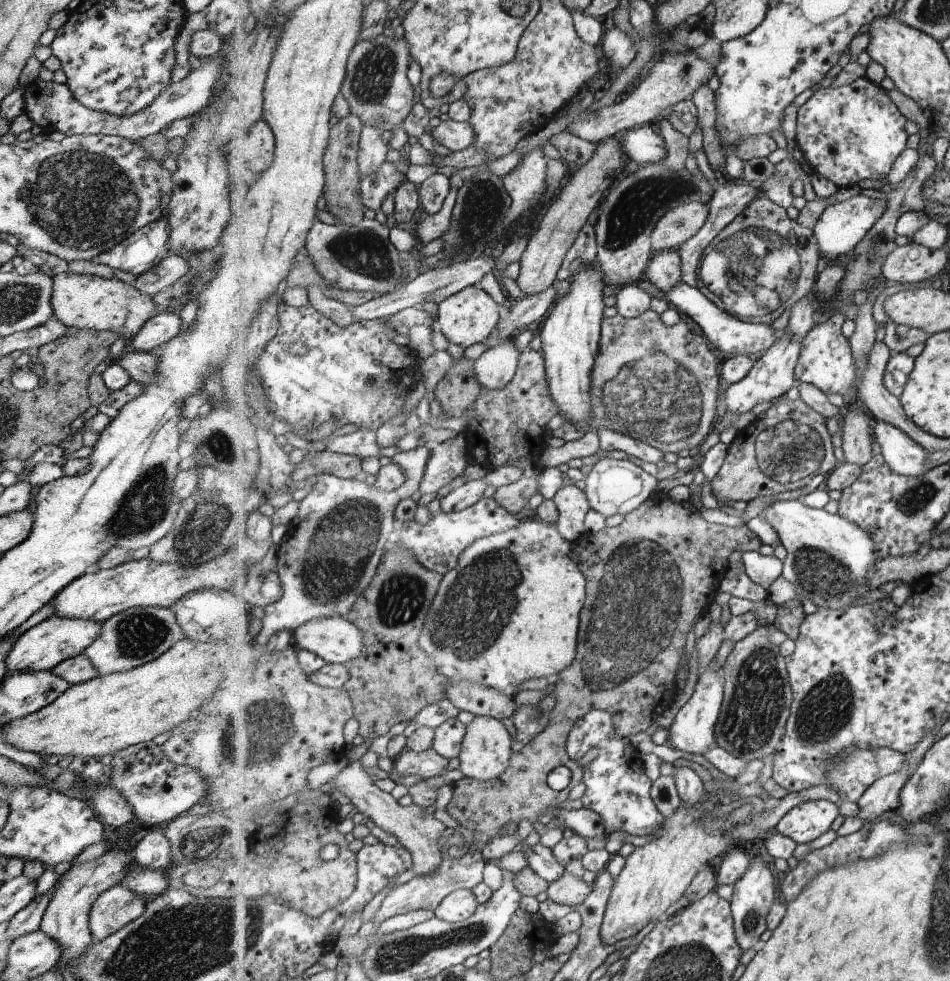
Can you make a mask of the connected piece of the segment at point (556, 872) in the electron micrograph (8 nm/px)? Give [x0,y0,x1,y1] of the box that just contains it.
[516,842,566,884]

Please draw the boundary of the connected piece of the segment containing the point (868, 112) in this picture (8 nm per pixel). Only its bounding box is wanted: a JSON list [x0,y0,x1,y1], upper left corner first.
[797,77,907,187]

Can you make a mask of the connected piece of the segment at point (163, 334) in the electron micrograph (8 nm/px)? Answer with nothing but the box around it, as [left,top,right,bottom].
[128,313,180,353]

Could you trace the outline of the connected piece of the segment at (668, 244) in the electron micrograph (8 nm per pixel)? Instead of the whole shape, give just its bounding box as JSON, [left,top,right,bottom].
[652,201,710,253]

